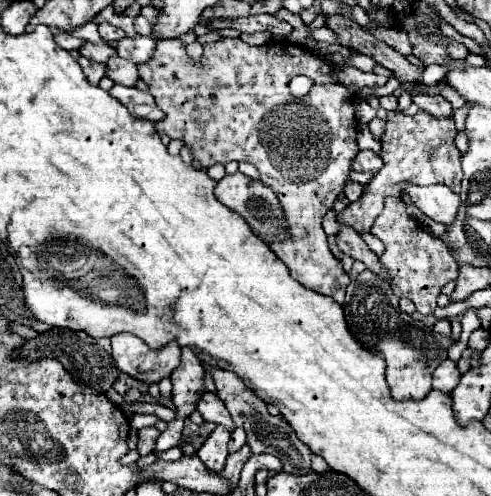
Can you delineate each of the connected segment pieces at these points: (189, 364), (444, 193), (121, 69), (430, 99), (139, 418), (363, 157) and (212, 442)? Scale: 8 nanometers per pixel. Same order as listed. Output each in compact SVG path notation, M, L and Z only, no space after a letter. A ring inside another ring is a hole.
M182 348L182 362L180 366L172 372L172 402L178 410L178 416L188 418L200 398L208 392L204 386L204 366L198 362L196 354L190 348Z
M408 184L406 194L428 218L444 224L446 228L454 222L456 212L460 208L460 196L450 192L450 188L442 184L434 184L434 186Z
M112 56L106 62L106 76L122 86L134 86L138 82L136 64L130 60L124 60L120 56Z
M412 96L414 104L436 118L452 118L452 106L442 96Z
M135 414L130 420L130 426L131 428L140 430L143 427L154 426L158 421L160 421L160 418L153 414Z
M360 150L358 156L352 160L350 168L356 170L356 172L376 174L382 168L382 158L376 152L372 152L372 150Z
M216 426L216 430L210 434L210 438L204 442L204 446L198 450L198 458L204 462L204 466L210 472L216 472L216 474L222 472L226 456L228 456L228 448L226 448L228 440L230 440L230 434L222 426Z

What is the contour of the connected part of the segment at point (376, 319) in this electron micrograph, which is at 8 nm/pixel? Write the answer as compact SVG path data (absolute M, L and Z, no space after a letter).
M364 272L356 282L350 284L342 308L350 332L358 338L358 342L362 342L368 350L384 352L386 382L394 400L422 400L432 390L432 372L448 358L448 348L456 344L456 340L450 336L434 334L414 316L402 312L398 308L398 296L392 292L390 284L370 272Z

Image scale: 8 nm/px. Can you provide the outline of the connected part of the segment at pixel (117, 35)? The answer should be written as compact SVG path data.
M102 22L98 24L98 34L104 42L114 42L114 40L120 40L124 36L124 32L116 26L109 24L108 22Z

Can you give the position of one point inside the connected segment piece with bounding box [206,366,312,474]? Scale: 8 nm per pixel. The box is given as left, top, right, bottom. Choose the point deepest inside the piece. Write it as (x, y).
(267, 434)

